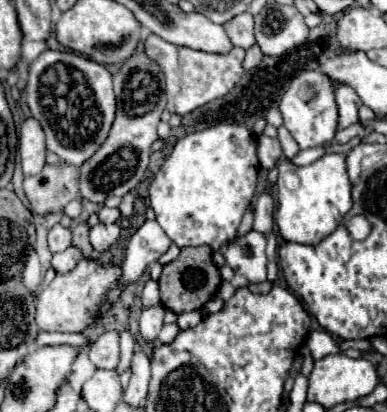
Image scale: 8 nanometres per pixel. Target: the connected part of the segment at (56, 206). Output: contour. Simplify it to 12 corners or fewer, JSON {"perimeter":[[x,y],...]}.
{"perimeter":[[46,165],[24,179],[34,213],[60,213],[78,197],[78,167]]}

